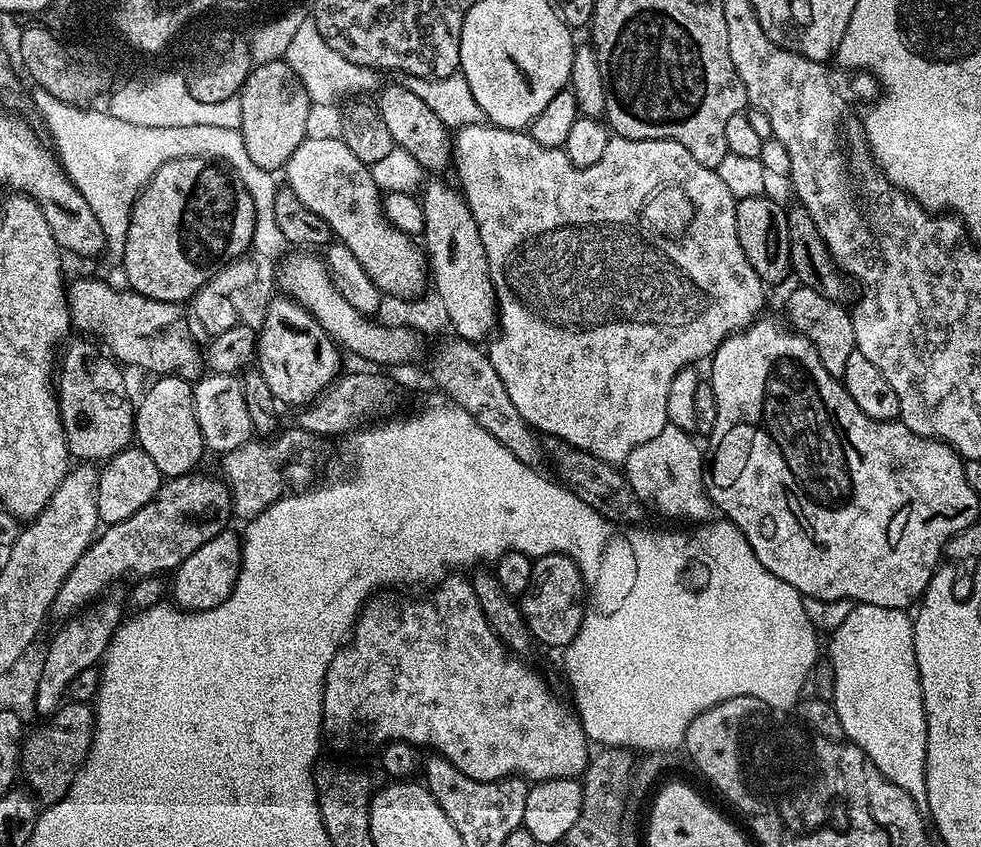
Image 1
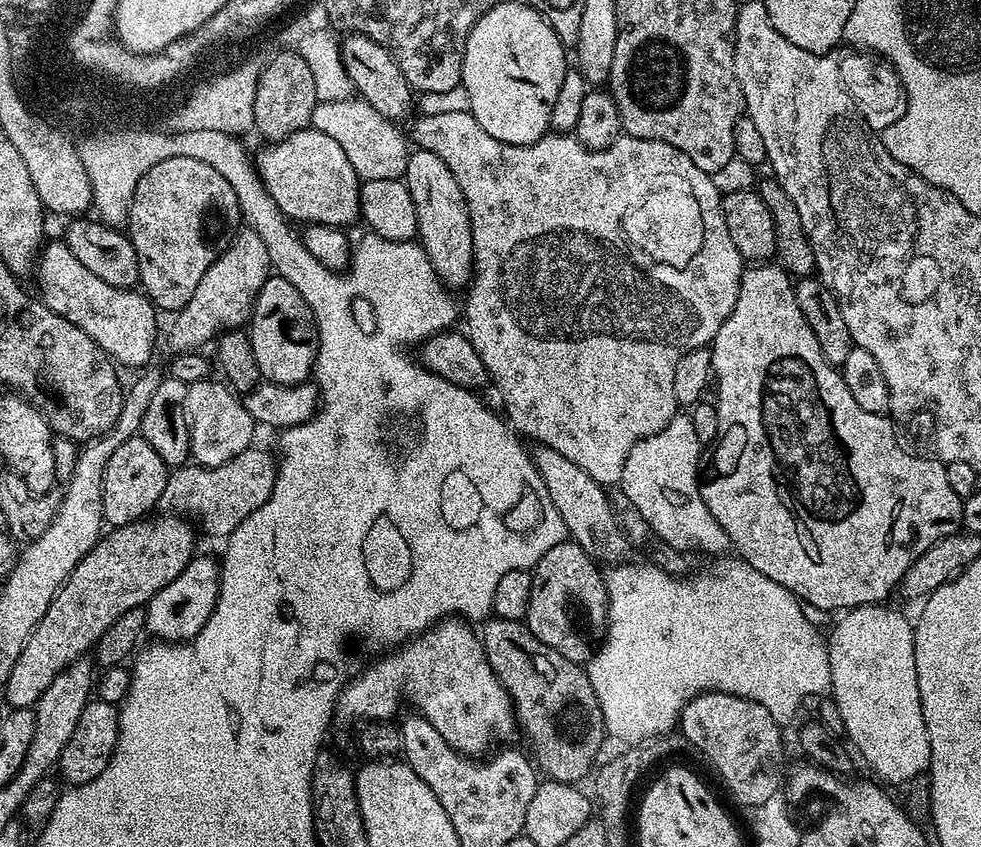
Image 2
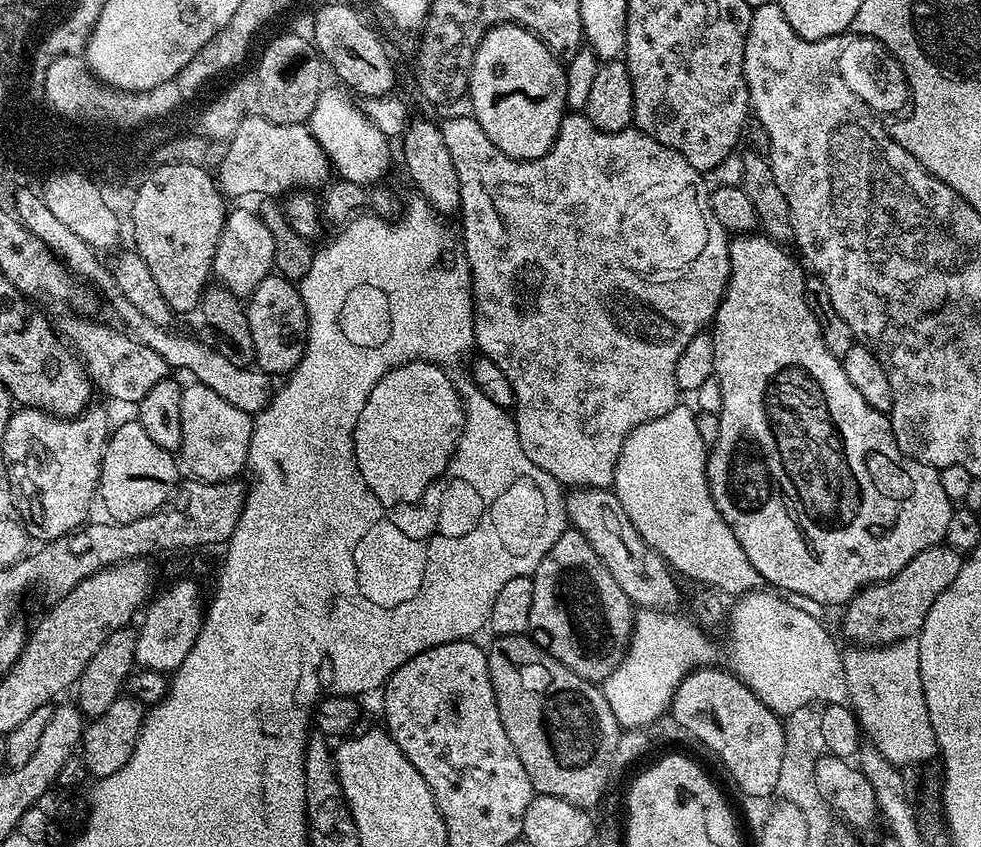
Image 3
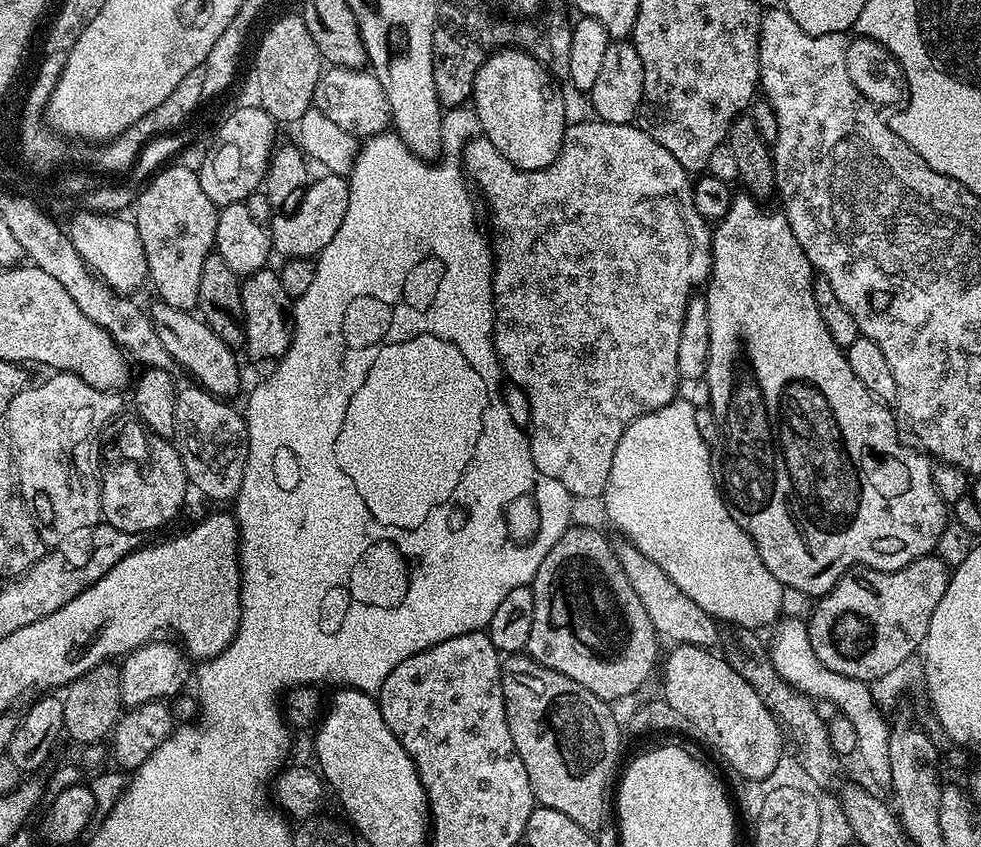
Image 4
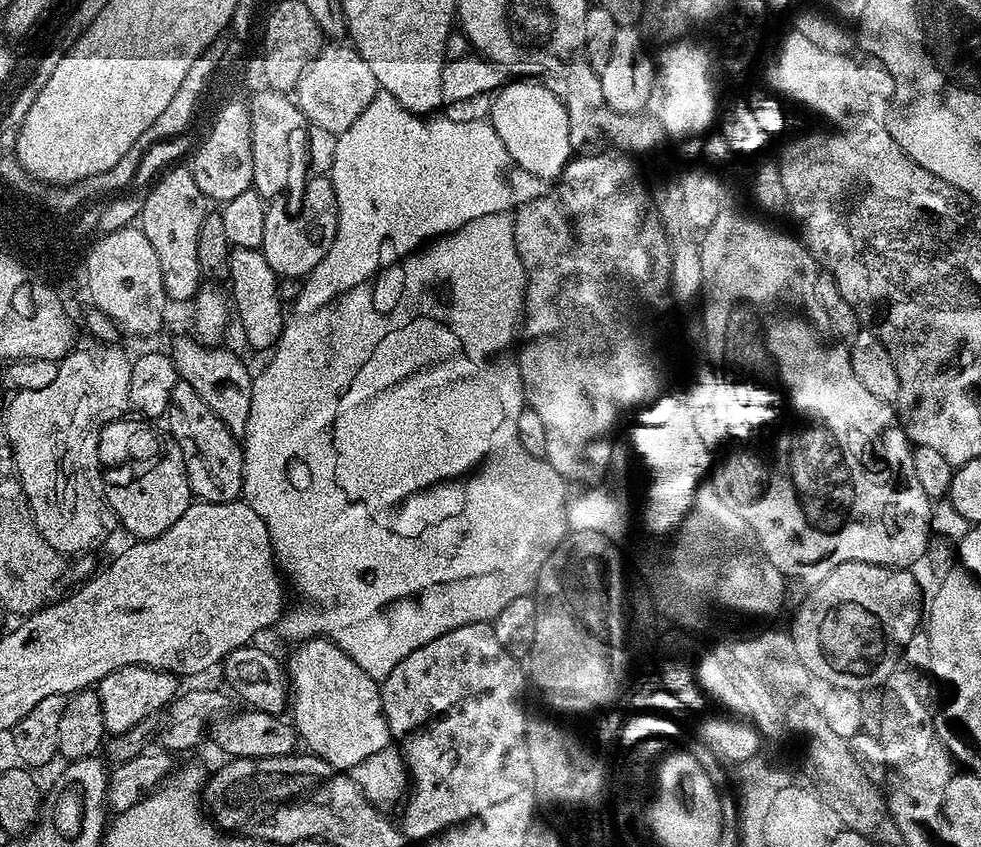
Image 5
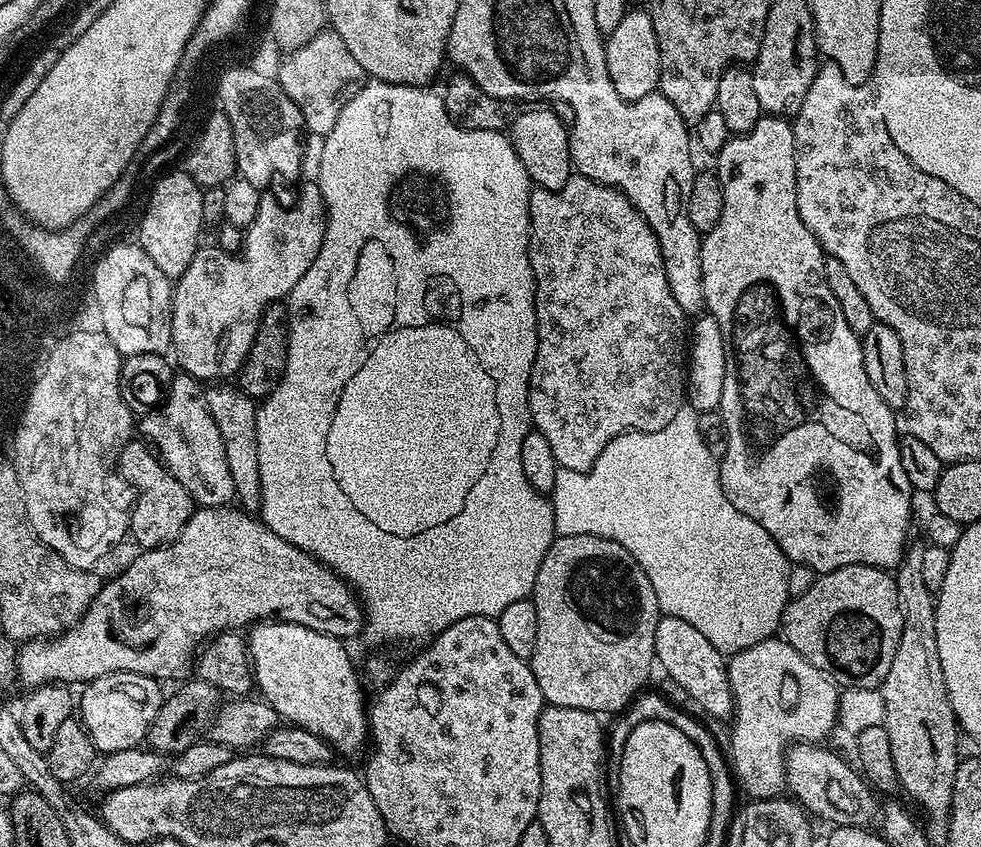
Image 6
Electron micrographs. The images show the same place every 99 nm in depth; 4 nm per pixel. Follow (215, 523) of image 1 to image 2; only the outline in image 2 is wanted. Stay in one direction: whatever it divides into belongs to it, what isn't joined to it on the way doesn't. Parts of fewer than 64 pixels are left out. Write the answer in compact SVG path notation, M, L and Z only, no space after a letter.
M153 515L151 518L136 520L132 524L113 527L109 531L112 533L109 536L108 533L101 535L100 541L88 551L82 562L74 566L58 594L50 602L46 614L30 634L26 646L22 646L22 654L18 654L14 670L10 670L10 678L2 686L2 692L12 708L32 708L42 690L46 690L46 686L54 682L58 673L95 649L102 634L106 634L106 630L110 630L110 626L114 626L114 622L118 622L118 618L122 618L126 610L144 608L148 600L154 598L158 590L162 590L162 586L174 582L174 578L178 578L182 570L186 570L186 566L194 559L194 553L197 551L195 550L197 529L183 516L160 515L164 516Z

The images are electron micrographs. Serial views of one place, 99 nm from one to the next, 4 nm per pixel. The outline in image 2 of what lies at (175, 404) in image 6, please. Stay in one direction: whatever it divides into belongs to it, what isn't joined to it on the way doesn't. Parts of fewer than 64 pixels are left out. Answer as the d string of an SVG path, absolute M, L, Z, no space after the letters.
M207 378L188 385L184 403L192 447L190 456L201 468L222 466L230 458L238 458L242 450L253 447L252 435L258 431L243 399L227 383L217 380Z

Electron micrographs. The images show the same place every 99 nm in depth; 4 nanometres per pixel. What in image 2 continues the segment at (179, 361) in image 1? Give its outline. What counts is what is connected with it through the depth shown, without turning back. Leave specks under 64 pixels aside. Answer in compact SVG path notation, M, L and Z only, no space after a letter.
M49 239L43 245L34 269L36 284L40 287L40 292L38 291L39 299L44 301L47 308L54 310L54 314L66 318L68 322L72 322L74 326L84 330L117 365L122 368L123 366L136 368L135 370L145 367L153 359L152 348L158 334L158 322L156 320L158 312L153 302L135 289L110 286L108 282L102 281L102 278L91 273L78 258L75 258L63 239L51 240Z

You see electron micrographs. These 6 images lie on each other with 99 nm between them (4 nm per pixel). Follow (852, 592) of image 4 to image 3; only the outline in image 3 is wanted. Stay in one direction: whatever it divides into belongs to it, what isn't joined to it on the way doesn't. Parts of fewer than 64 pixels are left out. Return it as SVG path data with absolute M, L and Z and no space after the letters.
M941 542L922 550L922 554L914 554L914 558L910 558L910 562L906 562L906 566L902 566L902 570L889 580L863 588L843 609L844 632L852 639L851 643L856 646L879 646L915 637L938 594L942 594L942 590L958 578L961 563L961 553Z

